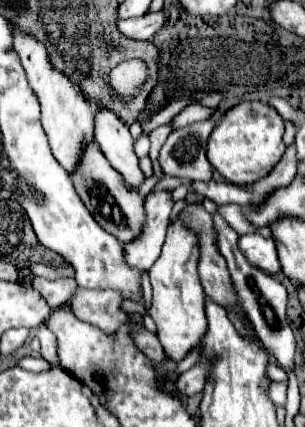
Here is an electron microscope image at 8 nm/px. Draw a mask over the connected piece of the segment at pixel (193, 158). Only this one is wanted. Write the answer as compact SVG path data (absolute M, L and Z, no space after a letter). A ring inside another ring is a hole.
M199 121L173 131L159 151L159 167L163 175L209 181L213 167L205 157L205 139L213 131L213 121Z

